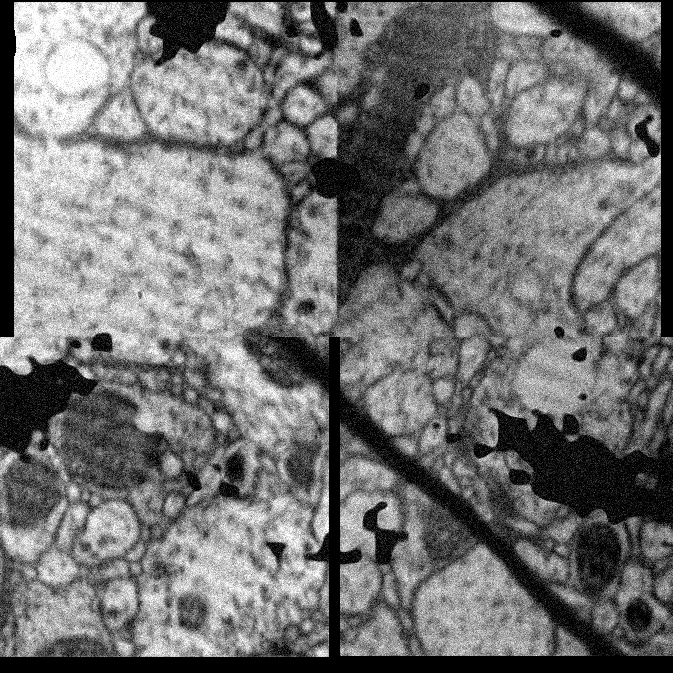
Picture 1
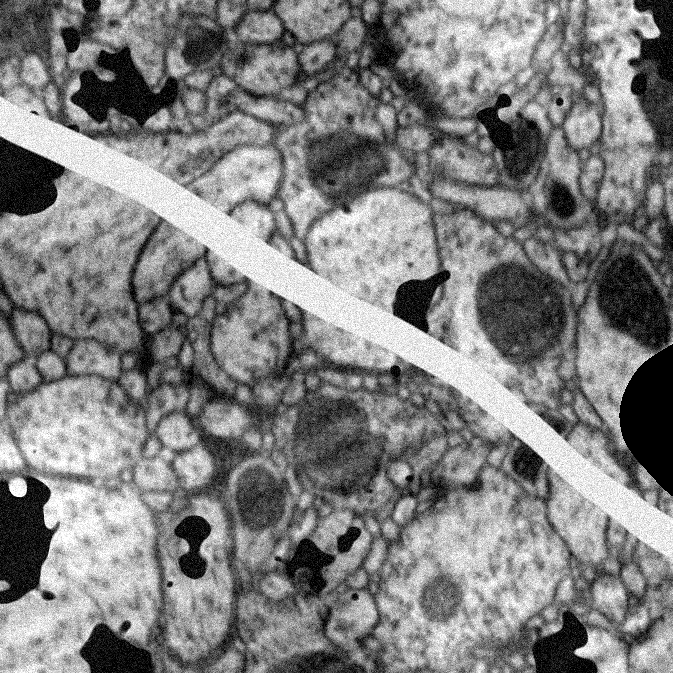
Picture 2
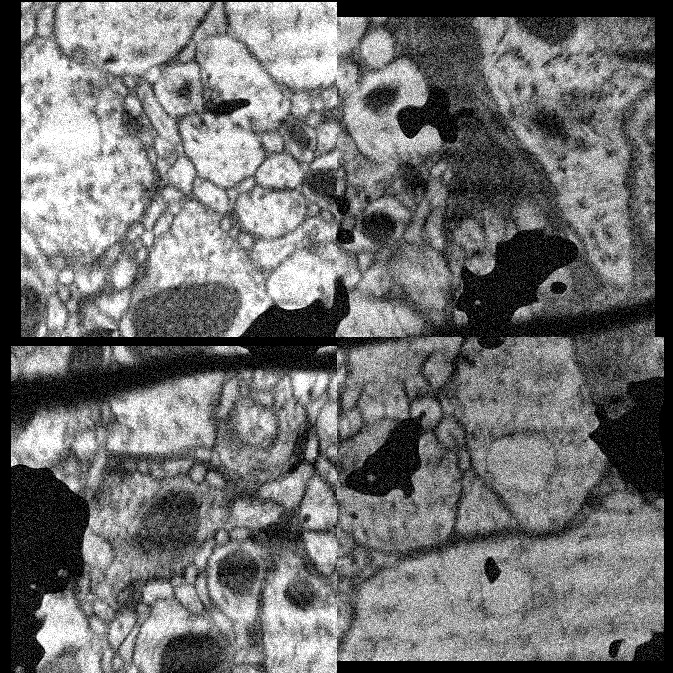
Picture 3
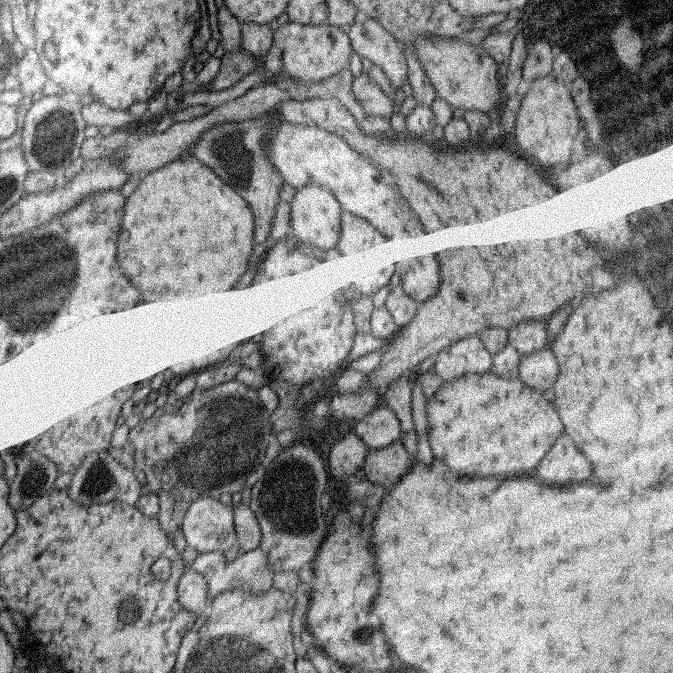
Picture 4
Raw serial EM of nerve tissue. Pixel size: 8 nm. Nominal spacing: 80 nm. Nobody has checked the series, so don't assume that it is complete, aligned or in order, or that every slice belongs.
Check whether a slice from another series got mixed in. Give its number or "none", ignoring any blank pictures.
none

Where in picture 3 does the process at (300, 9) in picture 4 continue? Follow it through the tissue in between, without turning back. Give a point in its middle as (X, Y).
(280, 172)

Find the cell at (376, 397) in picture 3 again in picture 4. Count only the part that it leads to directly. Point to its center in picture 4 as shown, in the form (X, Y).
(471, 356)

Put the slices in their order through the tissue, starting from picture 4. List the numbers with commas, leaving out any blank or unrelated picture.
4, 1, 2, 3

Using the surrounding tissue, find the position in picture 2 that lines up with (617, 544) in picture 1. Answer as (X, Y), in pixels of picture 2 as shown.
(543, 138)

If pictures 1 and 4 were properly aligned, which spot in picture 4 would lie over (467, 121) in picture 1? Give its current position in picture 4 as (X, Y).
(543, 84)

